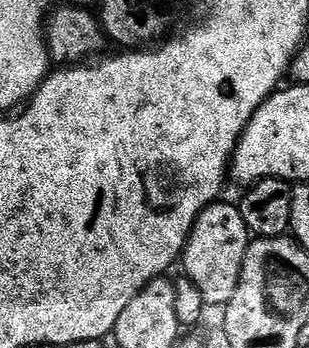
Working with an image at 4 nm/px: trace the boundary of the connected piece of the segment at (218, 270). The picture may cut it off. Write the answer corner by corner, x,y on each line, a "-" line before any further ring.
226,200
212,202
195,220
193,231
185,241
183,263
184,277
193,281
199,288
206,307
223,308
235,296
235,288
239,288
239,276
243,272
243,260
251,241
247,224
243,224
243,216
236,205

